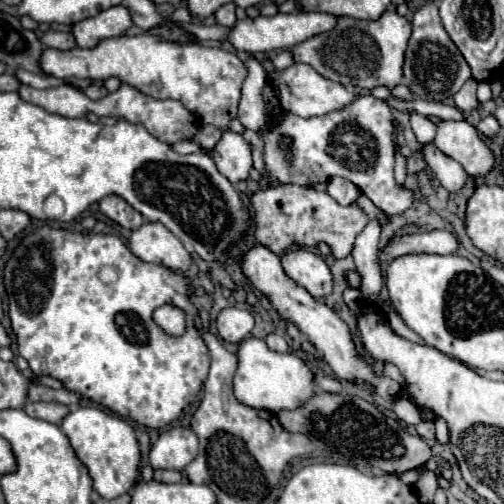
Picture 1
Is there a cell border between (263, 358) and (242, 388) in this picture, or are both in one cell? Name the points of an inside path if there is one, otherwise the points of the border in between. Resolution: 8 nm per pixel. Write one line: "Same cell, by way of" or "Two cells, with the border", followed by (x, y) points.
Same cell, by way of (275, 365), (264, 379)

